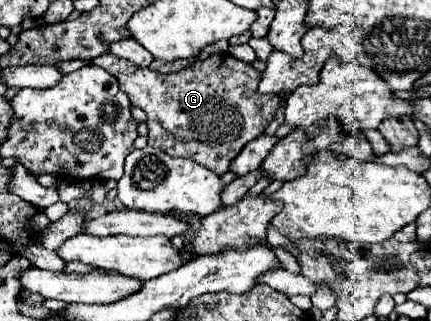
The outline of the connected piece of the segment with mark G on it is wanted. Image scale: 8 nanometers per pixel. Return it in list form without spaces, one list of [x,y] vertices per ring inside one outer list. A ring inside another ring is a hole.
[[[110,53],[96,57],[92,63],[112,73],[120,83],[120,89],[130,97],[130,103],[136,107],[142,107],[148,113],[148,129],[150,129],[148,145],[158,147],[172,157],[194,159],[198,165],[218,175],[224,175],[228,171],[230,161],[242,151],[242,147],[248,141],[264,133],[264,129],[270,125],[270,121],[276,117],[280,109],[278,95],[258,95],[256,89],[258,89],[260,73],[250,63],[238,61],[230,57],[228,53],[216,53],[208,57],[206,61],[198,61],[188,69],[182,69],[178,73],[168,73],[168,75],[160,75],[152,69],[134,67],[130,61],[110,55]]]

